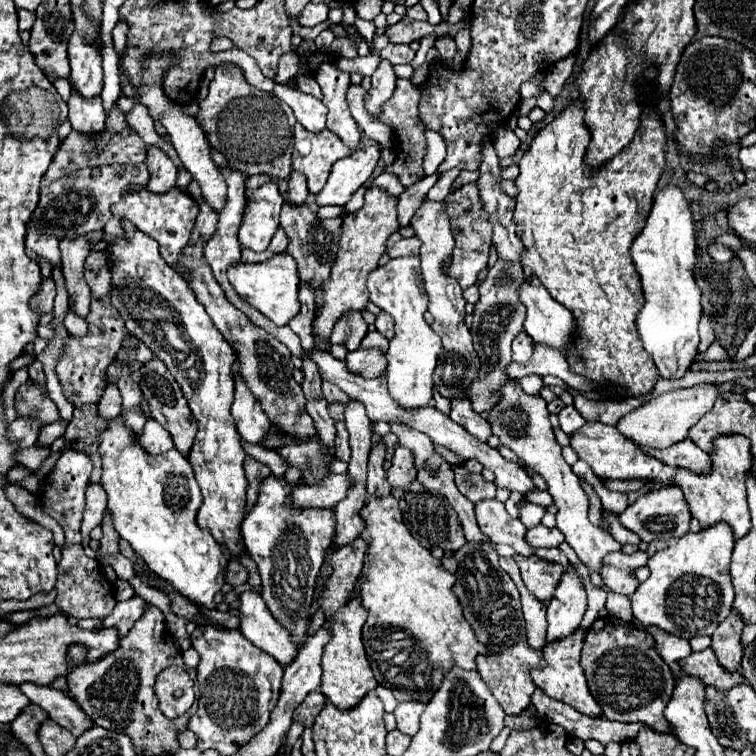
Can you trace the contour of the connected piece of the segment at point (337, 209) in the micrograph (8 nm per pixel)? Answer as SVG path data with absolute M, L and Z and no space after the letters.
M323 206L317 210L317 220L327 220L327 218L341 218L343 216L343 206Z

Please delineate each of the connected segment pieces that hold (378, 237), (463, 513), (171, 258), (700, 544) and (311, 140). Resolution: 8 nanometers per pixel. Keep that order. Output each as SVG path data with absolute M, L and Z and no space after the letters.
M371 188L365 192L365 204L361 210L347 214L343 218L341 226L341 238L339 238L339 252L335 258L335 264L331 268L331 276L327 278L327 284L323 284L323 308L313 318L313 338L319 336L319 340L329 342L331 328L335 326L335 320L343 316L343 312L351 310L363 310L369 302L367 292L367 274L377 268L377 262L381 254L385 252L385 242L391 232L399 230L397 222L397 198L389 196L381 188Z
M391 424L391 432L399 438L399 444L401 444L403 448L409 448L409 450L413 452L413 456L415 456L415 468L417 468L417 472L419 472L419 474L417 474L417 480L419 480L427 490L435 490L435 492L443 494L443 496L451 502L451 506L455 508L455 512L459 514L459 520L461 520L461 524L463 524L465 538L467 538L469 542L487 542L487 538L483 536L483 532L479 530L477 520L475 520L475 504L473 504L471 500L467 500L467 498L459 492L459 488L457 488L457 484L455 484L455 474L453 474L451 464L435 450L435 444L431 442L431 438L429 438L427 434L423 434L423 432L419 432L419 430L413 430L413 428L405 426L405 424Z
M141 188L139 192L123 192L121 202L117 202L113 206L115 216L127 218L141 232L145 232L147 236L151 236L151 238L155 238L159 242L159 250L161 250L165 262L171 264L171 266L177 262L177 256L179 256L181 248L187 244L187 240L191 236L197 212L199 212L199 208L197 208L195 200L189 198L179 188L171 188L171 192L165 192L163 196L155 196L147 188Z
M713 524L699 532L687 532L681 538L657 540L649 544L647 566L651 576L639 584L631 596L635 620L659 626L675 636L691 640L693 636L711 636L719 622L731 614L735 590L729 576L735 536L729 524Z
M301 124L295 126L295 148L293 148L293 170L307 176L309 192L317 194L329 176L331 164L351 154L335 132L307 132Z

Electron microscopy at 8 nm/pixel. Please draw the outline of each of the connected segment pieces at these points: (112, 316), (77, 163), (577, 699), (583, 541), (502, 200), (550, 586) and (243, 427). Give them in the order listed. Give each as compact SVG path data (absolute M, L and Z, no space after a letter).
M93 250L87 256L85 280L91 288L91 312L87 316L89 334L84 337L69 334L64 344L63 358L57 364L57 376L63 386L63 392L75 408L85 404L99 404L107 388L105 368L115 360L119 346L127 338L127 328L123 324L123 318L119 316L119 310L111 306L111 266L103 250Z
M115 102L115 106L107 112L105 130L95 132L95 134L83 134L83 132L71 130L71 134L69 134L69 136L63 140L63 144L59 146L59 150L57 150L57 154L55 154L55 158L53 158L53 162L51 162L51 166L49 166L47 172L43 174L43 184L49 184L49 182L53 182L53 180L57 180L57 178L61 178L61 176L67 176L69 172L81 170L81 168L95 168L95 166L103 166L103 164L115 164L115 162L117 162L117 164L141 164L141 162L145 162L145 158L147 158L147 154L145 154L145 144L143 144L141 136L139 136L135 130L129 128L125 116L127 116L127 114L121 112L121 110L117 108L117 102Z
M577 628L573 632L573 636L565 636L563 640L557 640L555 644L547 644L543 648L543 656L545 656L545 666L537 668L531 672L531 678L535 682L535 686L539 686L547 696L561 700L565 704L571 704L575 710L579 710L581 714L587 716L601 716L601 706L595 702L595 698L591 696L589 688L587 688L587 678L583 668L579 666L579 656L581 656L581 648L583 648L583 640L585 640L587 630Z
M509 380L507 384L503 384L499 392L501 392L499 402L487 414L493 434L499 436L501 444L513 450L519 456L519 460L525 462L525 468L543 476L543 480L547 482L547 490L557 506L557 528L565 534L569 546L577 552L579 560L587 566L587 570L599 574L603 568L603 556L607 556L611 550L621 550L621 544L615 542L611 534L603 532L601 528L589 522L589 498L579 486L579 480L571 470L571 466L561 456L561 446L549 422L547 402L539 394L537 396L527 394L517 380Z
M487 140L487 144L483 144L483 162L479 166L479 178L477 178L477 188L479 188L479 198L483 200L483 210L487 212L487 220L493 226L493 246L497 250L497 256L501 260L507 262L521 262L523 256L523 242L517 238L515 234L515 224L513 224L513 210L515 210L515 200L511 196L507 196L505 192L501 192L499 188L499 158L497 152L493 148L493 144Z
M515 554L513 560L517 562L517 566L521 570L521 578L523 578L525 586L529 588L529 592L533 596L537 596L539 600L551 600L559 580L561 580L563 566L557 562L541 560L537 556L525 558L525 556Z
M235 362L235 400L231 406L231 414L235 418L237 430L245 442L261 444L267 438L271 422L267 420L259 400L249 392L245 382L239 376L239 364Z

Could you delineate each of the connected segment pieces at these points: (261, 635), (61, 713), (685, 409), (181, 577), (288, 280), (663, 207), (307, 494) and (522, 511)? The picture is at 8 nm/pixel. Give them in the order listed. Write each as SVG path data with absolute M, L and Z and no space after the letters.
M247 590L239 596L239 630L257 648L275 656L279 664L291 664L297 656L289 632L271 616L259 592Z
M31 682L19 684L19 690L33 704L39 704L49 714L49 718L53 722L57 722L59 726L67 728L73 736L81 736L93 724L89 720L89 716L69 696L65 696L61 690L55 690L51 686L31 684Z
M715 382L695 384L691 388L679 388L677 392L665 392L661 396L657 396L655 400L643 404L641 408L625 414L617 422L617 430L621 434L625 434L627 438L631 438L639 446L667 448L667 446L687 438L689 428L693 424L697 424L697 420L713 408L717 396L719 396L719 392L717 392L717 384Z
M123 416L113 418L109 428L99 434L99 454L103 460L101 486L107 492L107 510L111 512L117 534L133 546L133 550L159 578L169 580L185 598L195 604L215 608L213 596L223 586L227 558L223 556L213 534L199 528L195 522L195 514L201 504L201 490L195 482L189 460L181 456L177 448L171 448L159 456L143 452L143 448L139 448L139 438L131 432L131 428L127 428L127 424L123 424Z
M287 252L275 254L273 258L259 262L259 264L247 264L247 262L235 262L227 270L227 278L235 292L249 302L253 308L257 308L261 314L265 314L273 324L283 326L287 324L297 312L299 312L299 274L295 272L295 260L287 256Z
M667 184L655 192L645 226L631 246L631 258L641 276L645 294L645 304L637 316L643 348L649 352L663 378L681 378L697 354L697 328L703 308L701 288L695 280L697 242L693 212L679 186Z
M333 474L313 486L295 484L291 500L297 508L335 508L335 504L345 498L349 488L351 480L347 474Z
M527 499L519 504L518 509L520 520L528 529L538 525L546 513L544 507L529 502Z

